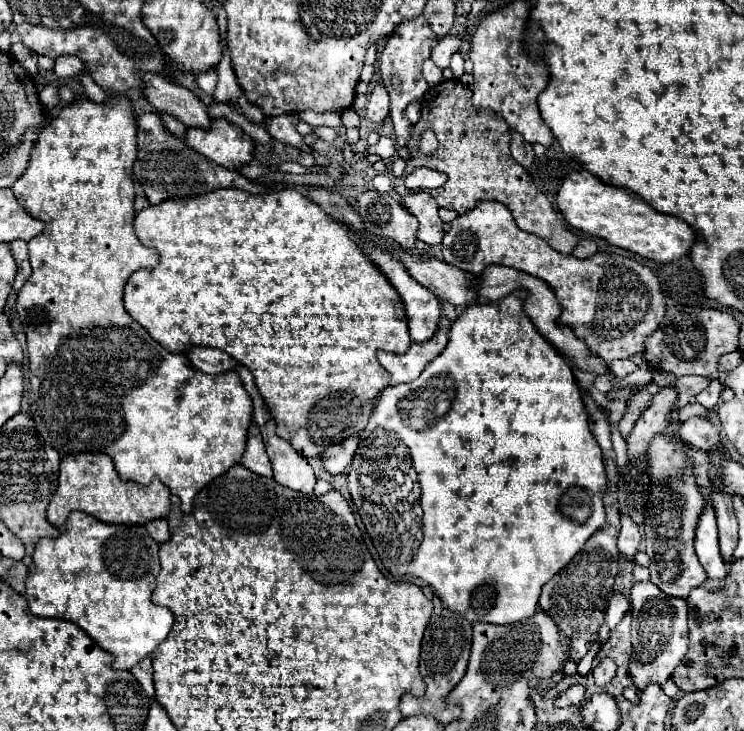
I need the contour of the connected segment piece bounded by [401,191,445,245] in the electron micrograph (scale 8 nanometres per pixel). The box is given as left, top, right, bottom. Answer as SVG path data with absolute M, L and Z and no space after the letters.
M411 193L405 195L401 199L401 205L419 221L419 231L417 231L417 239L427 243L427 245L439 245L445 231L443 231L443 223L439 219L439 207L435 203L435 199L427 193Z

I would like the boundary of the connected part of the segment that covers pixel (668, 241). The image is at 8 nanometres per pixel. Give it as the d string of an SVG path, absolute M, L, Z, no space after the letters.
M575 171L561 183L557 193L557 209L573 229L601 237L615 247L659 263L669 263L687 255L695 241L695 233L683 219L657 213L635 193L619 187L609 187L589 171Z

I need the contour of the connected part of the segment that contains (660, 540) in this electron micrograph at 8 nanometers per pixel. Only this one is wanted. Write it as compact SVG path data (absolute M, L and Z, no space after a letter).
M661 433L651 441L651 493L643 525L645 553L651 557L651 583L655 583L665 595L679 599L685 599L693 587L703 585L707 579L705 569L699 565L693 551L695 521L699 519L699 509L703 509L703 497L697 493L683 447L689 445L683 443L679 435Z

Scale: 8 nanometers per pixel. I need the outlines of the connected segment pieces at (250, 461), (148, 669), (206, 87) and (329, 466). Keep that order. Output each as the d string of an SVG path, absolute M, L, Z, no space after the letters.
M249 427L247 449L239 463L243 463L243 467L247 467L249 471L253 471L261 477L271 477L271 463L265 453L265 445L263 445L263 439L261 439L261 433L257 427Z
M145 657L141 659L133 669L131 669L133 677L141 683L143 691L147 693L147 697L153 697L155 691L153 691L153 667L151 667L151 657Z
M209 69L209 73L203 73L203 75L197 77L199 89L203 89L203 91L209 93L209 95L213 95L215 83L217 83L217 71L215 71L215 69Z
M353 435L333 447L327 449L327 453L321 457L323 463L325 463L325 469L333 475L337 473L343 473L349 469L351 461L353 461L353 455L357 451L357 445L359 445L359 435Z

